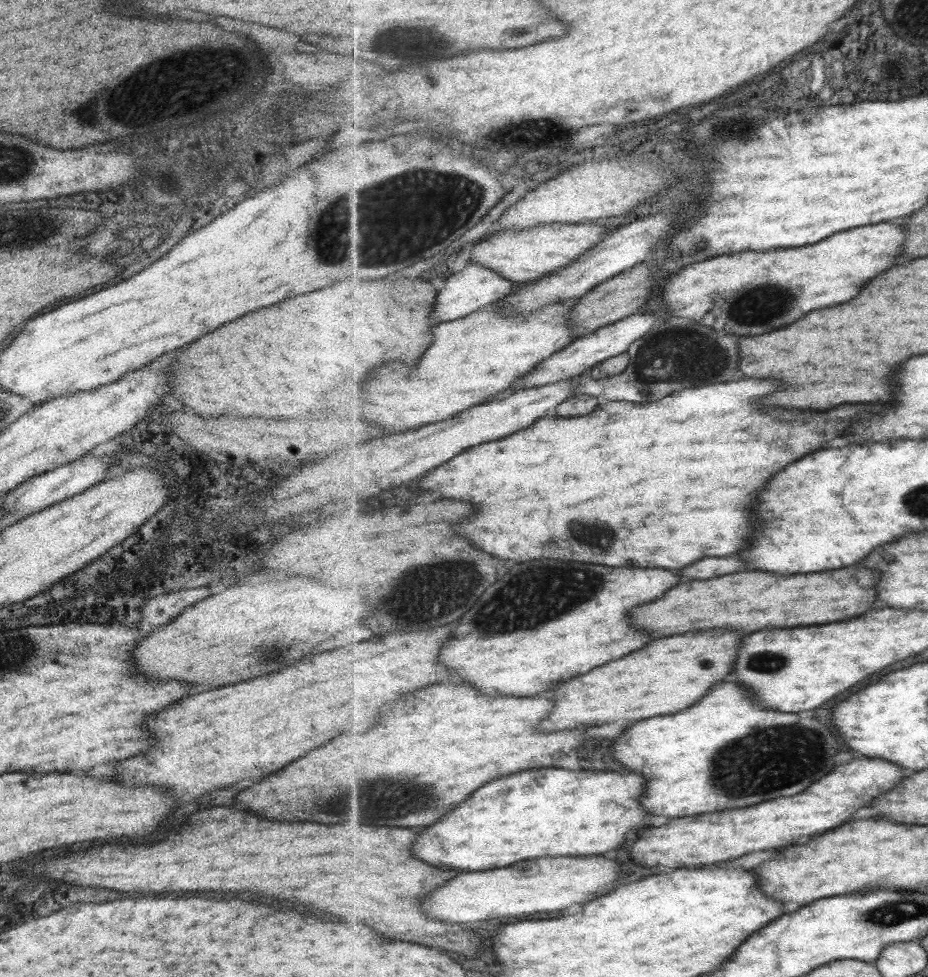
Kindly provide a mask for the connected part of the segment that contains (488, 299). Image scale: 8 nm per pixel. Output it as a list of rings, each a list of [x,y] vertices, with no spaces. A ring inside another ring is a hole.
[[[469,263],[459,272],[447,277],[444,287],[437,296],[437,302],[433,308],[434,314],[431,318],[437,325],[465,318],[479,308],[499,305],[499,302],[503,302],[507,296],[513,294],[515,288],[517,288],[517,283],[504,278],[503,275],[499,275],[493,269],[479,263]]]

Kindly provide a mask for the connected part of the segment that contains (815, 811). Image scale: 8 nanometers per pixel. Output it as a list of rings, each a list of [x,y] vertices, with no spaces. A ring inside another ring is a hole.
[[[861,758],[837,766],[829,776],[809,786],[805,794],[793,798],[779,798],[749,808],[735,808],[729,812],[715,812],[705,816],[691,816],[673,820],[661,828],[651,828],[633,846],[633,860],[643,866],[695,868],[705,864],[727,862],[747,856],[750,852],[791,846],[803,836],[817,832],[831,832],[847,822],[855,812],[873,804],[875,798],[893,790],[907,777],[906,770],[889,760]]]

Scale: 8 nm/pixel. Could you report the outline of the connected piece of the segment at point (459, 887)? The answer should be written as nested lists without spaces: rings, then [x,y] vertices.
[[[603,856],[539,858],[491,872],[458,873],[455,880],[425,896],[423,906],[429,916],[463,926],[463,922],[567,910],[573,904],[586,904],[595,899],[599,890],[619,878],[621,864]]]

